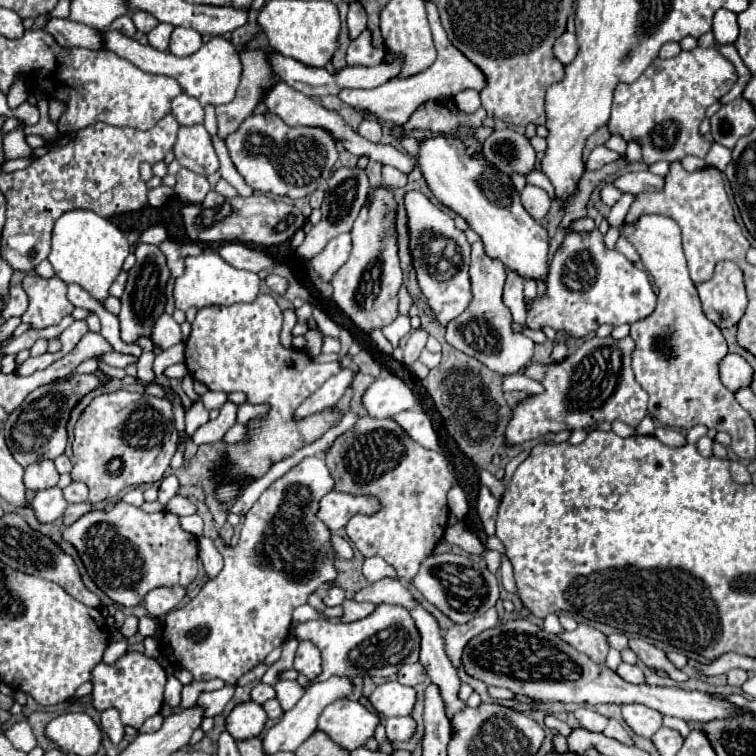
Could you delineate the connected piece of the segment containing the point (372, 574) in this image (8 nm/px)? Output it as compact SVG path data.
M378 556L368 558L368 560L364 562L362 574L364 574L364 578L366 578L370 584L372 584L372 582L376 582L376 580L380 580L380 578L384 578L384 576L396 576L394 568L392 568L392 566L388 566L384 560L380 560Z

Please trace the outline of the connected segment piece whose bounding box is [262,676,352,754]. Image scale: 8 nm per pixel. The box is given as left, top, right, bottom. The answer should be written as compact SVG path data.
M332 676L332 680L326 680L326 682L318 682L318 684L312 684L308 690L306 690L306 694L298 700L298 704L292 708L292 710L288 710L288 712L284 712L282 716L280 716L280 720L278 720L278 724L274 724L268 732L266 732L266 736L264 736L264 740L262 740L262 744L264 744L264 752L266 754L276 754L276 752L294 752L314 730L316 730L316 720L318 720L318 716L320 716L320 712L328 706L328 704L332 704L332 702L336 702L338 698L344 698L344 696L348 696L352 692L352 682L348 680L348 678L338 678L338 676Z

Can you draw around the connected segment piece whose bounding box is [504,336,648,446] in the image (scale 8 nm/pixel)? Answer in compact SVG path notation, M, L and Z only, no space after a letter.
M626 336L624 340L614 338L590 338L572 356L558 364L538 364L526 366L524 374L538 380L544 386L542 394L530 396L512 410L512 418L506 426L506 446L536 440L550 432L562 430L596 430L602 422L620 420L632 428L648 414L646 402L648 394L634 380L630 366L630 352L634 340Z

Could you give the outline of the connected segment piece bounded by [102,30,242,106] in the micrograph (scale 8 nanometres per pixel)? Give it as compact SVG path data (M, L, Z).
M104 30L102 36L104 36L104 42L102 42L104 50L110 50L110 52L118 54L120 58L126 58L128 62L132 62L134 66L138 66L144 72L164 74L164 76L174 78L180 84L180 88L188 96L196 98L202 106L206 106L206 104L214 104L214 106L228 104L232 100L236 88L238 88L240 72L242 72L240 56L238 56L238 50L232 46L232 42L222 38L222 36L210 38L206 44L202 44L202 48L198 52L184 56L184 58L174 56L172 52L154 50L152 46L140 44L138 40L128 38L128 36L124 36L122 32L116 32L116 30Z

